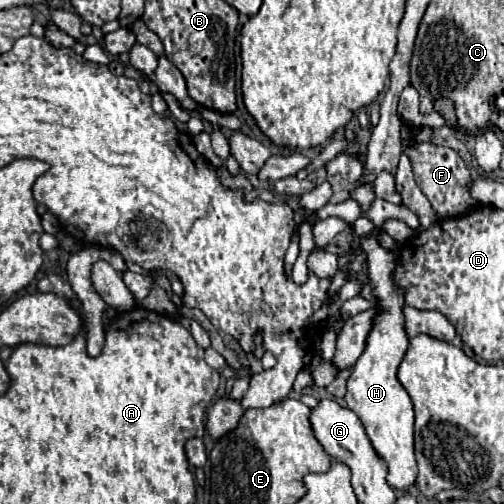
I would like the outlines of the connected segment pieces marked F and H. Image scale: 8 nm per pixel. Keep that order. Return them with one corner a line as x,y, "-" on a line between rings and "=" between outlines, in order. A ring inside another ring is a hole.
404,144
404,152
408,154
408,158
412,162
412,170
414,170
414,178
418,182
418,186
430,200
430,204
440,220
460,216
466,212
466,208
472,208
476,204
476,200
472,200
468,194
468,184
472,182
470,170
464,166
462,158
454,150
438,146
438,144
416,144
412,148
=
374,236
360,238
360,248
368,256
368,268
370,268
370,280
374,286
374,296
378,298
378,306
382,312
374,320
374,328
366,340
366,350
354,364
352,376
348,378
348,392
346,392
346,404
348,408
362,420
364,430
376,450
376,454
388,464
388,476
386,482
394,490
408,492
410,486
414,486
418,476
418,464
414,454
414,410
412,400
404,386
396,378
396,370
408,350
408,336
404,332
404,320
402,320
402,290
392,282
392,270
398,260
396,252
390,252
382,248

